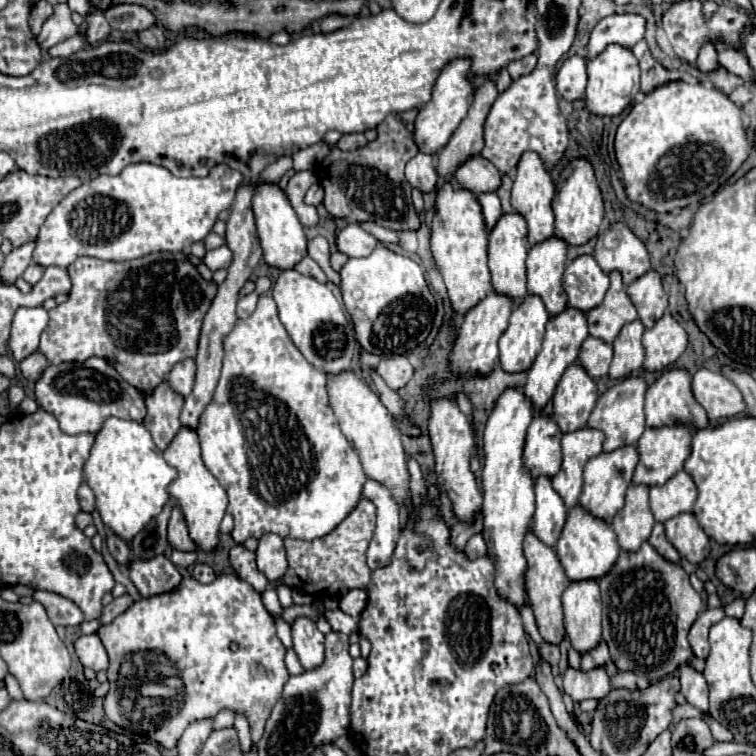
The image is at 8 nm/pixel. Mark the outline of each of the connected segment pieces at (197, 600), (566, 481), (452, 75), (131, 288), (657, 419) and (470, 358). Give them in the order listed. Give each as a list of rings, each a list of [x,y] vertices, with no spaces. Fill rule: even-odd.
[[[221,574],[211,584],[201,584],[191,576],[183,578],[179,588],[175,588],[173,592],[141,598],[139,602],[129,606],[125,614],[119,614],[111,624],[99,626],[97,636],[101,638],[109,654],[107,678],[111,688],[105,696],[107,718],[121,728],[137,728],[141,734],[145,734],[149,740],[159,742],[163,748],[175,748],[189,722],[215,716],[223,708],[245,712],[249,716],[251,738],[257,744],[263,734],[263,726],[271,714],[271,708],[275,706],[277,698],[281,696],[281,688],[289,678],[289,672],[285,668],[285,646],[275,636],[273,618],[267,614],[259,592],[255,592],[245,580],[237,578],[235,574]],[[231,642],[239,646],[237,652],[229,650]],[[161,686],[173,688],[171,696],[179,700],[167,702],[165,724],[151,726],[151,730],[143,732],[137,718],[131,716],[133,698],[139,694],[149,698],[169,698],[163,696]]]
[[[589,426],[563,434],[563,440],[561,440],[563,466],[559,474],[551,478],[551,482],[567,508],[579,502],[581,486],[583,486],[583,466],[589,458],[601,454],[603,440],[605,440],[605,434]]]
[[[453,58],[449,60],[443,68],[441,74],[433,86],[433,96],[431,102],[427,102],[417,118],[415,118],[415,142],[419,146],[421,152],[433,154],[437,152],[441,146],[445,146],[451,138],[451,134],[455,132],[455,128],[461,124],[461,120],[465,118],[465,114],[469,112],[469,106],[473,104],[473,80],[471,80],[471,58]]]
[[[157,252],[133,262],[101,262],[97,258],[77,258],[69,266],[73,288],[67,302],[49,310],[49,326],[41,334],[41,352],[49,364],[82,364],[91,356],[113,358],[119,374],[143,394],[151,392],[169,370],[183,358],[197,354],[201,322],[217,292],[215,282],[205,282],[183,252]]]
[[[671,368],[665,370],[649,388],[645,394],[645,416],[647,426],[659,428],[659,426],[671,426],[671,424],[691,424],[695,430],[707,428],[709,420],[703,410],[703,406],[695,400],[691,392],[691,374],[683,368]]]
[[[491,290],[477,306],[473,306],[465,314],[465,320],[463,320],[463,324],[459,328],[459,338],[457,338],[457,342],[455,342],[453,350],[451,350],[451,370],[453,372],[459,372],[459,374],[465,374],[465,372],[485,374],[485,372],[491,372],[495,368],[497,358],[499,358],[497,342],[499,342],[501,334],[507,328],[513,306],[515,306],[513,298]]]

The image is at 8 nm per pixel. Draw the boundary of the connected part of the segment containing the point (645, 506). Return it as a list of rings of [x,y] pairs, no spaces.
[[[631,484],[627,488],[625,506],[611,520],[619,546],[629,552],[639,550],[641,542],[645,542],[651,536],[653,524],[655,524],[655,518],[649,508],[649,486]]]

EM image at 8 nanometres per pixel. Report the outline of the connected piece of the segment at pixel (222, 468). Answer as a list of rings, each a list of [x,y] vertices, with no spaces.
[[[265,294],[259,296],[257,308],[255,308],[255,312],[249,318],[243,318],[243,320],[235,322],[235,328],[225,336],[223,350],[225,350],[225,358],[223,358],[221,378],[219,378],[213,402],[205,408],[201,420],[199,420],[197,436],[199,436],[199,442],[201,442],[201,456],[203,456],[203,462],[205,462],[207,470],[219,480],[219,484],[225,488],[225,492],[229,496],[227,512],[235,518],[235,526],[231,530],[231,538],[237,544],[243,544],[247,538],[251,538],[251,536],[253,538],[261,538],[267,532],[275,532],[275,534],[279,534],[283,538],[291,536],[291,538],[299,538],[299,540],[315,540],[315,538],[321,538],[321,536],[329,534],[357,506],[357,502],[361,498],[363,484],[365,484],[367,478],[365,478],[365,470],[361,466],[361,460],[357,458],[357,452],[349,446],[349,442],[343,436],[343,432],[341,432],[341,428],[337,424],[337,418],[335,418],[335,414],[333,414],[333,410],[329,406],[327,390],[325,390],[325,374],[321,370],[315,370],[309,362],[305,362],[303,354],[293,346],[289,334],[285,332],[283,324],[279,322],[277,306],[275,306],[273,298],[265,296]]]

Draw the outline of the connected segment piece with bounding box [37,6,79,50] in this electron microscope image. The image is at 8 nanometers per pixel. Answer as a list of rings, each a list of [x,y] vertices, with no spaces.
[[[59,6],[59,8],[55,8],[53,16],[43,24],[41,34],[37,36],[37,42],[39,42],[39,46],[43,50],[49,50],[51,46],[55,46],[55,44],[59,44],[59,42],[75,36],[77,30],[79,28],[73,24],[69,8]]]

